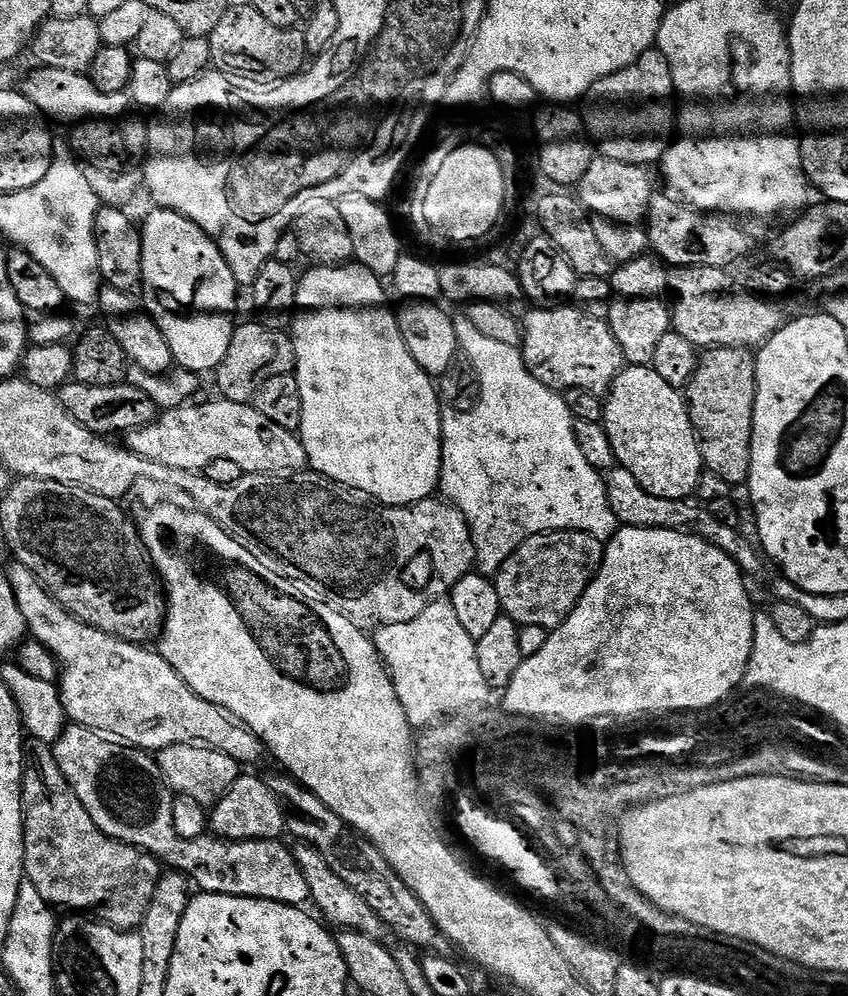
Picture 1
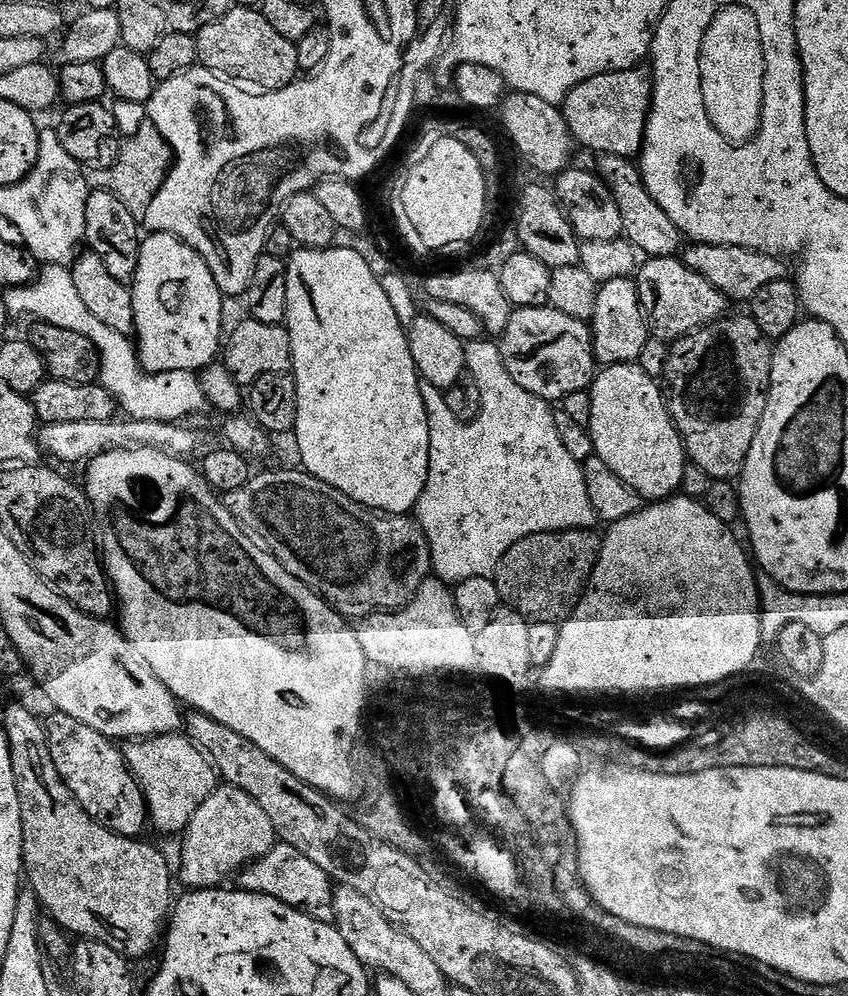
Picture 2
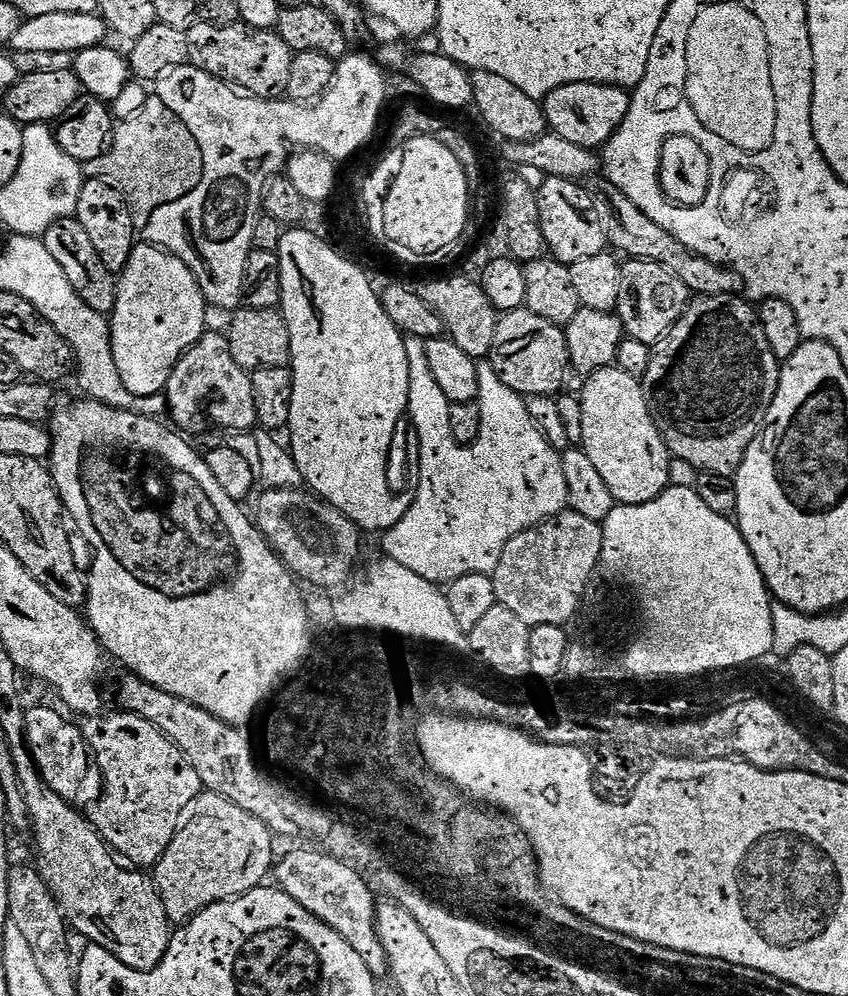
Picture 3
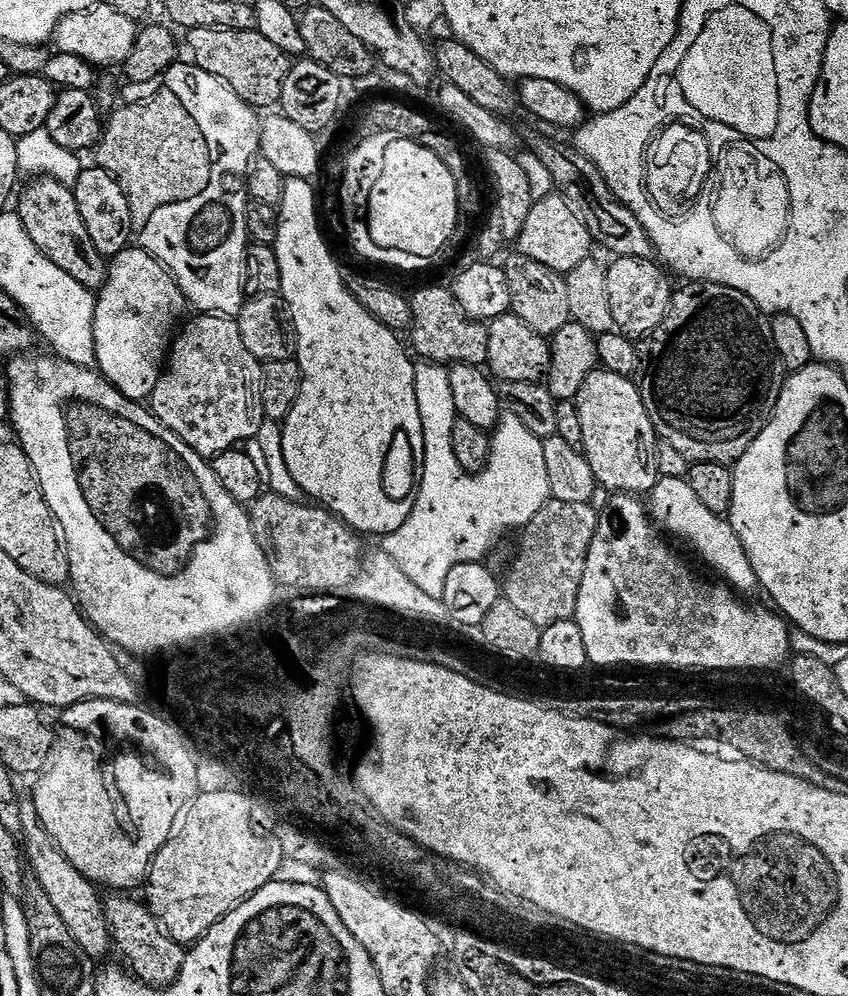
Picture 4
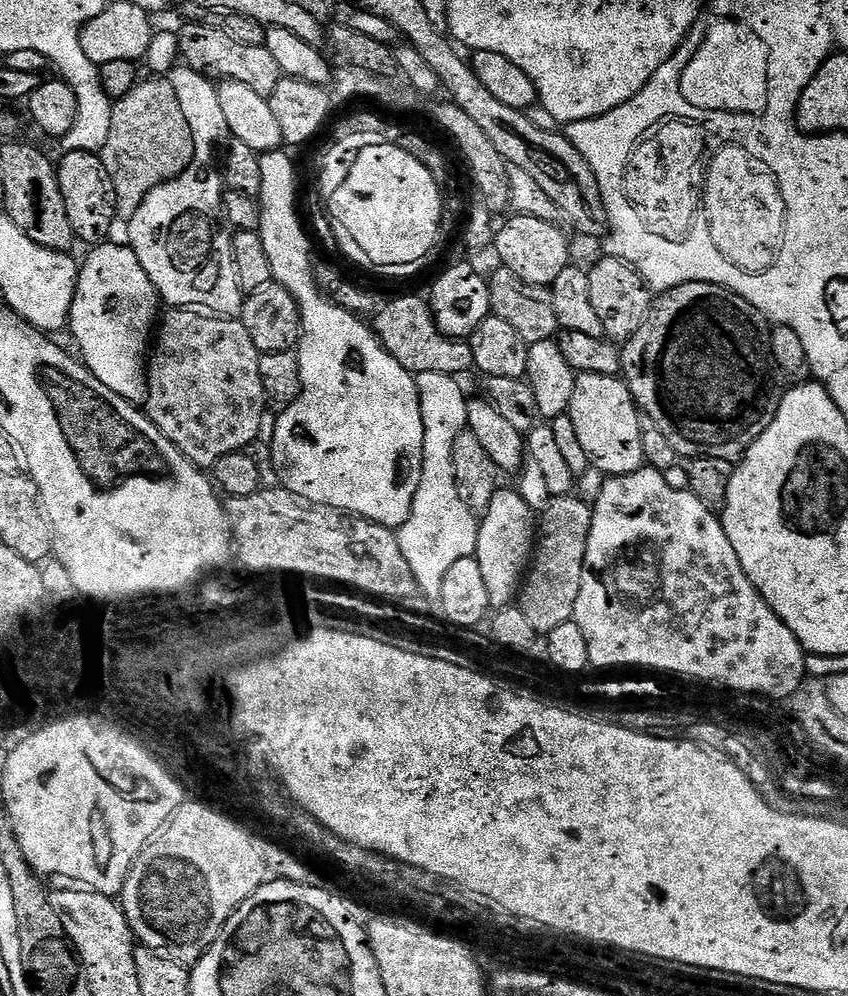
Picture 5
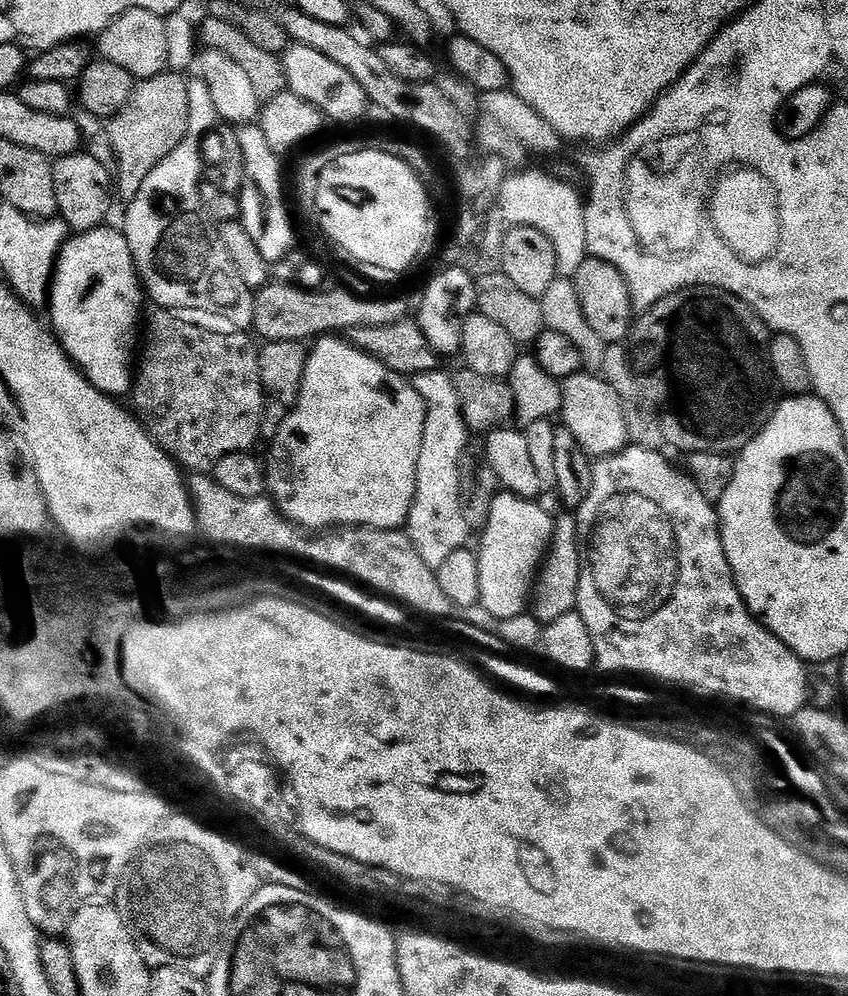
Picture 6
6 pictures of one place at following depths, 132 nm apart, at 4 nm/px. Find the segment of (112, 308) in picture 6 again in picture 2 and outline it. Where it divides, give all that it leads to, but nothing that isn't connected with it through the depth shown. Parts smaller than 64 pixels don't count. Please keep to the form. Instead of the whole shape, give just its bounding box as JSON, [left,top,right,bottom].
[130,232,226,373]

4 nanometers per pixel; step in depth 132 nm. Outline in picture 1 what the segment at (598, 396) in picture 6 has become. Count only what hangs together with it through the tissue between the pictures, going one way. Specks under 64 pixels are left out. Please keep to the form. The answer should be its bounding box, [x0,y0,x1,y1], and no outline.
[602,364,706,500]

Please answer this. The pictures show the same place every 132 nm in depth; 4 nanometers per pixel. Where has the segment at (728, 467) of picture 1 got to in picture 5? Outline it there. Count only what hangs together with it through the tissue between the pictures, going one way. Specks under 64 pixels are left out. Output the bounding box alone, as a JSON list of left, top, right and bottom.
[620,282,786,462]

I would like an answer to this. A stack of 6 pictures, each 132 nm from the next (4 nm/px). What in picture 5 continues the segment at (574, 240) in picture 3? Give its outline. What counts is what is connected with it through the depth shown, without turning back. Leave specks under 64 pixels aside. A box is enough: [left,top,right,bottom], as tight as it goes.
[495,215,572,286]

